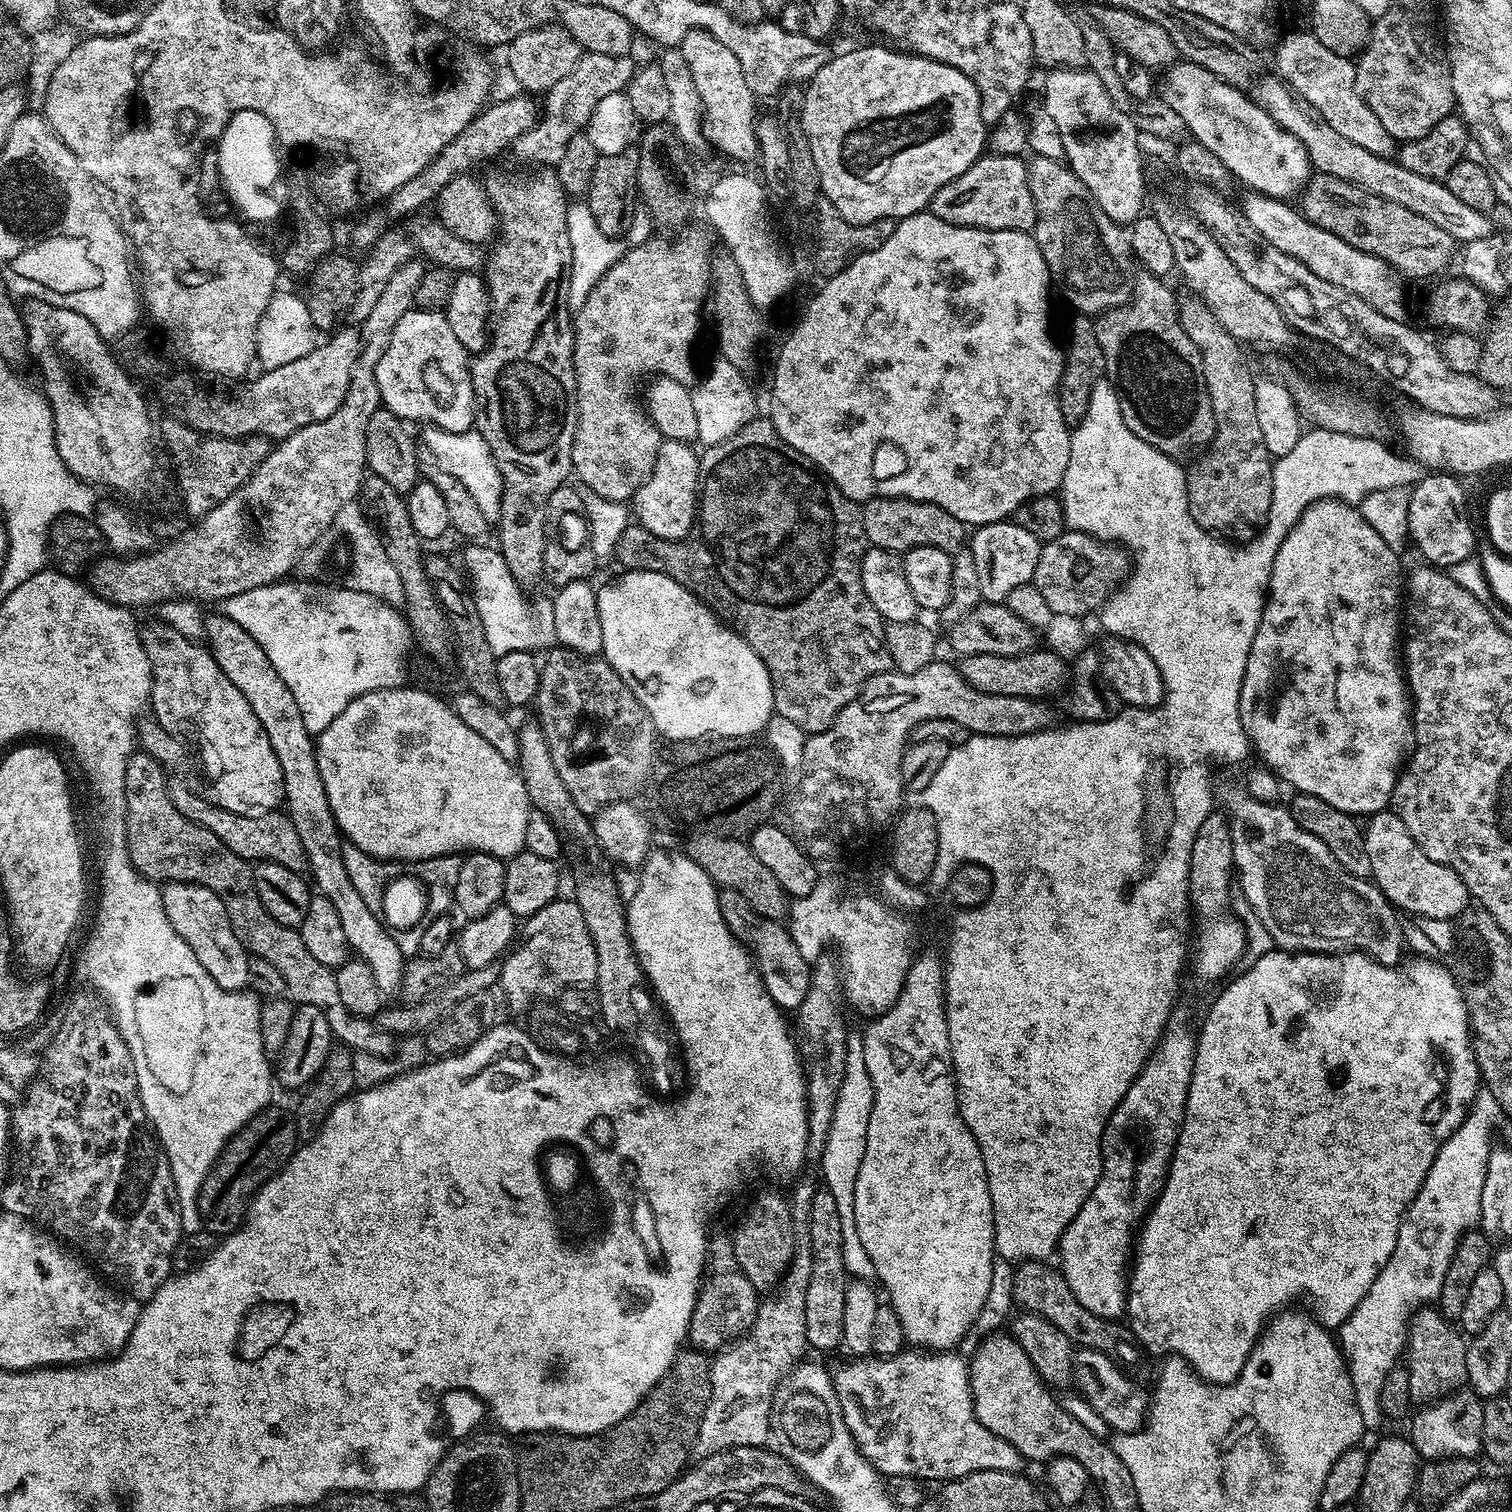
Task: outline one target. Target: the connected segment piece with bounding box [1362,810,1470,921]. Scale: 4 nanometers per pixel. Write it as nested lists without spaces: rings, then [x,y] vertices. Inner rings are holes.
[[[1395,811],[1373,812],[1362,831],[1366,854],[1370,854],[1371,879],[1393,908],[1409,912],[1415,918],[1455,921],[1469,907],[1468,887],[1462,878],[1454,870],[1426,858]]]

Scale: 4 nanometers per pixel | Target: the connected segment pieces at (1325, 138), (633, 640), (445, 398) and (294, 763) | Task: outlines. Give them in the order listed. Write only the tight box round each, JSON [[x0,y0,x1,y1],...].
[[1254,74,1494,245],[596,571,774,741],[376,310,476,432],[202,617,406,993]]

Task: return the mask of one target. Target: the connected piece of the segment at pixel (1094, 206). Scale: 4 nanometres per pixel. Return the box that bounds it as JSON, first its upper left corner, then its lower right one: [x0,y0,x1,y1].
[1028,156,1138,318]

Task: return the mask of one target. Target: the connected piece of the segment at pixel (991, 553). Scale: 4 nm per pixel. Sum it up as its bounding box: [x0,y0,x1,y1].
[970,520,1042,604]

